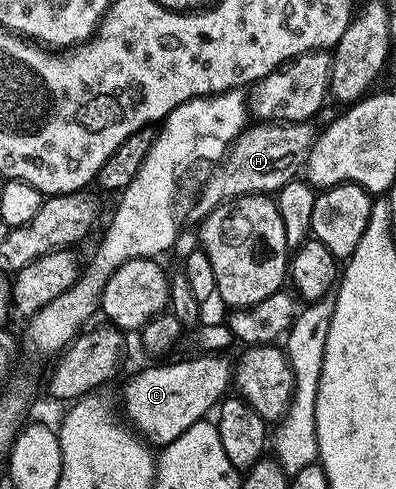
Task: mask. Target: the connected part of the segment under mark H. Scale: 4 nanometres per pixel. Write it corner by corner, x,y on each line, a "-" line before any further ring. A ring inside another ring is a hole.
256,122
251,126
245,127
244,131
240,133
239,139
235,140
228,150
227,156
224,157
223,160
219,161
218,168
220,168
220,173
217,174
216,180
212,180
209,184
204,184
200,188
200,197
196,200
196,217
197,221
205,220
208,216
209,212
212,209
219,206
219,204
223,204
224,201
233,199
237,196
259,196
261,194
275,194
279,192
282,186
286,186
291,182
291,180
297,179
301,175
302,169
304,167
304,163
306,162
306,158
310,154
310,150
312,149
312,144
315,142
316,137
318,135
317,129
312,129
313,125
311,123
305,122
303,124
278,124
275,122

